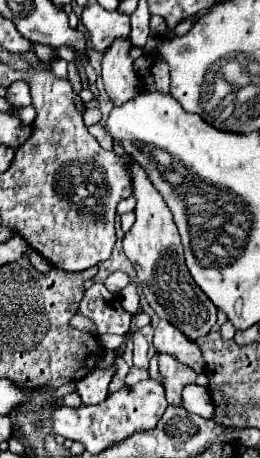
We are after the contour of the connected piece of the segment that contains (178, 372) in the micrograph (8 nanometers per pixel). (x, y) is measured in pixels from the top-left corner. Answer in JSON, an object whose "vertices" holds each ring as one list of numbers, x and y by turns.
{"vertices":[[162,354,158,358,158,368,162,376,162,386,166,390,166,400,170,406,182,404,182,390,188,384,196,382,196,372,188,370,188,366,180,366,174,358,168,358,168,354]]}

